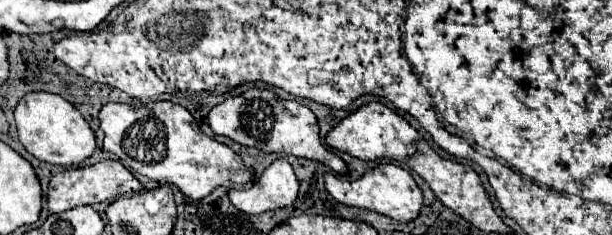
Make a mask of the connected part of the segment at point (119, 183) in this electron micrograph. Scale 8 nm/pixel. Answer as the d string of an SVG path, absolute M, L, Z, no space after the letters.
M99 161L89 167L69 167L53 175L49 183L49 191L47 191L47 205L51 213L63 213L79 205L95 205L95 203L103 203L115 197L135 195L141 189L143 185L119 161Z

